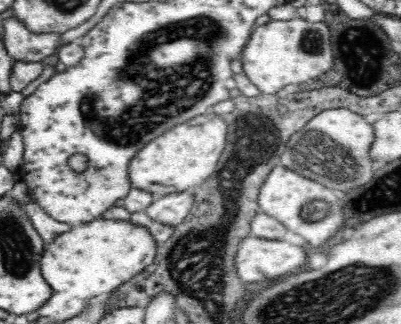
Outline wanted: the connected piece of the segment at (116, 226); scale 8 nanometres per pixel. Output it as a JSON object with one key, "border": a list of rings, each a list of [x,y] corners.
{"border":[[[96,218],[83,223],[82,226],[73,226],[72,230],[58,234],[52,242],[45,245],[39,263],[44,280],[52,287],[54,293],[67,293],[86,300],[116,291],[116,288],[137,276],[148,264],[152,264],[154,256],[156,256],[156,241],[152,239],[146,227],[134,225],[130,221]]]}

